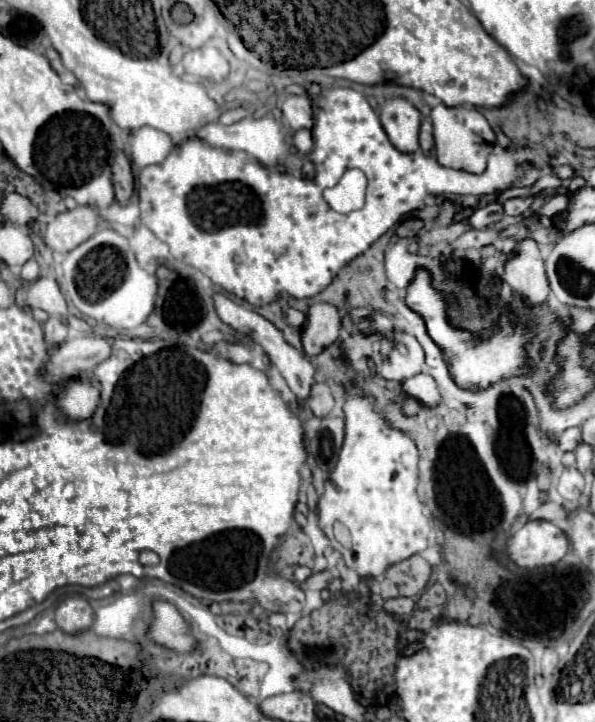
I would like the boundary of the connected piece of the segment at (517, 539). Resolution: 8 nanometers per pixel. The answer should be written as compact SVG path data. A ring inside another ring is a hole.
M534 519L508 541L508 555L520 567L542 567L560 561L570 549L566 533L552 521Z

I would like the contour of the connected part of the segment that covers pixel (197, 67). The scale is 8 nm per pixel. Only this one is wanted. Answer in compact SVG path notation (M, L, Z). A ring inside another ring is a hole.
M200 47L200 49L188 51L184 55L184 67L186 67L186 73L206 77L212 81L222 81L228 75L228 61L214 47Z

